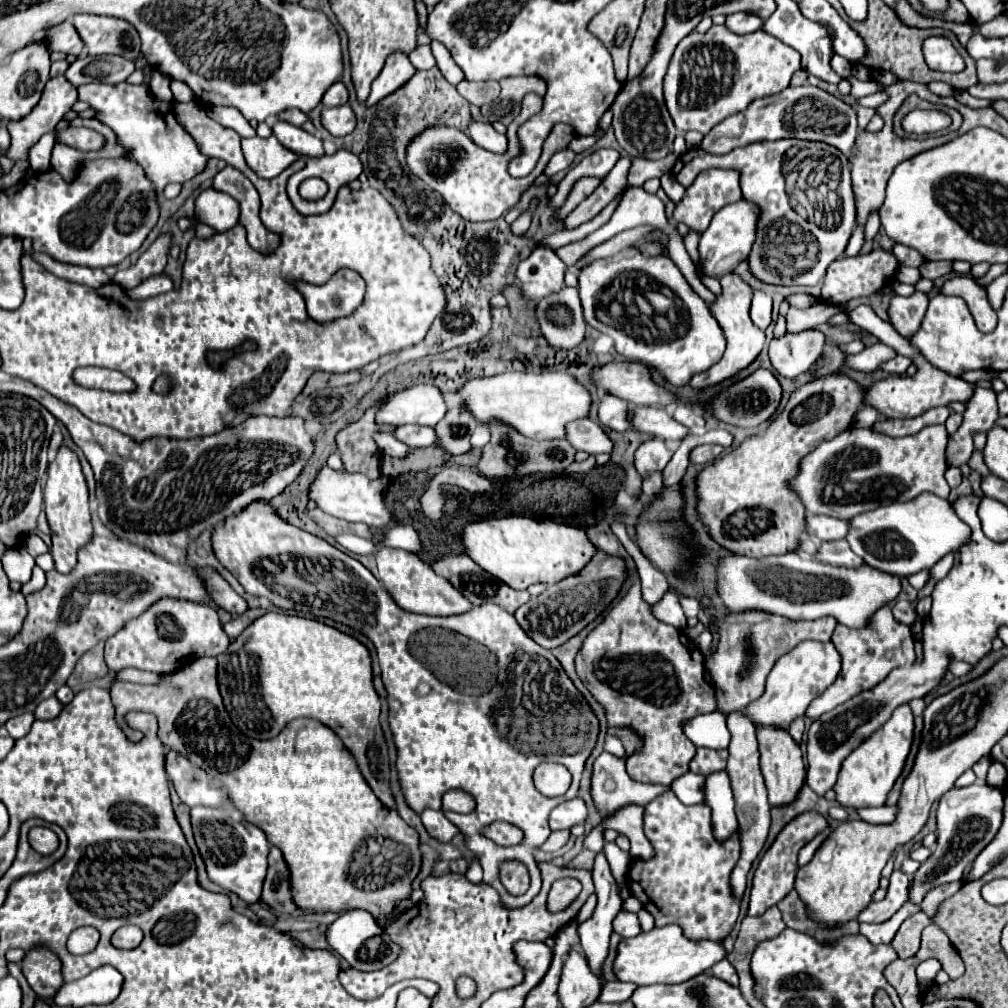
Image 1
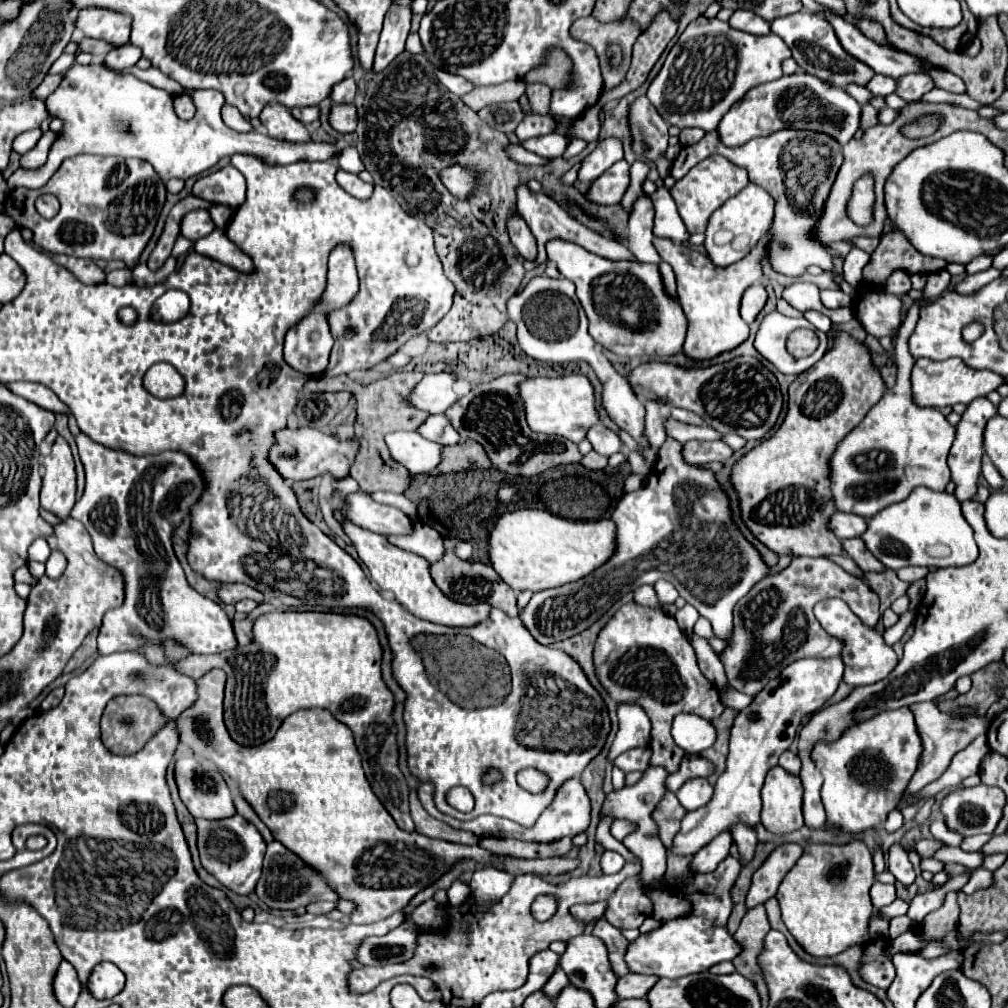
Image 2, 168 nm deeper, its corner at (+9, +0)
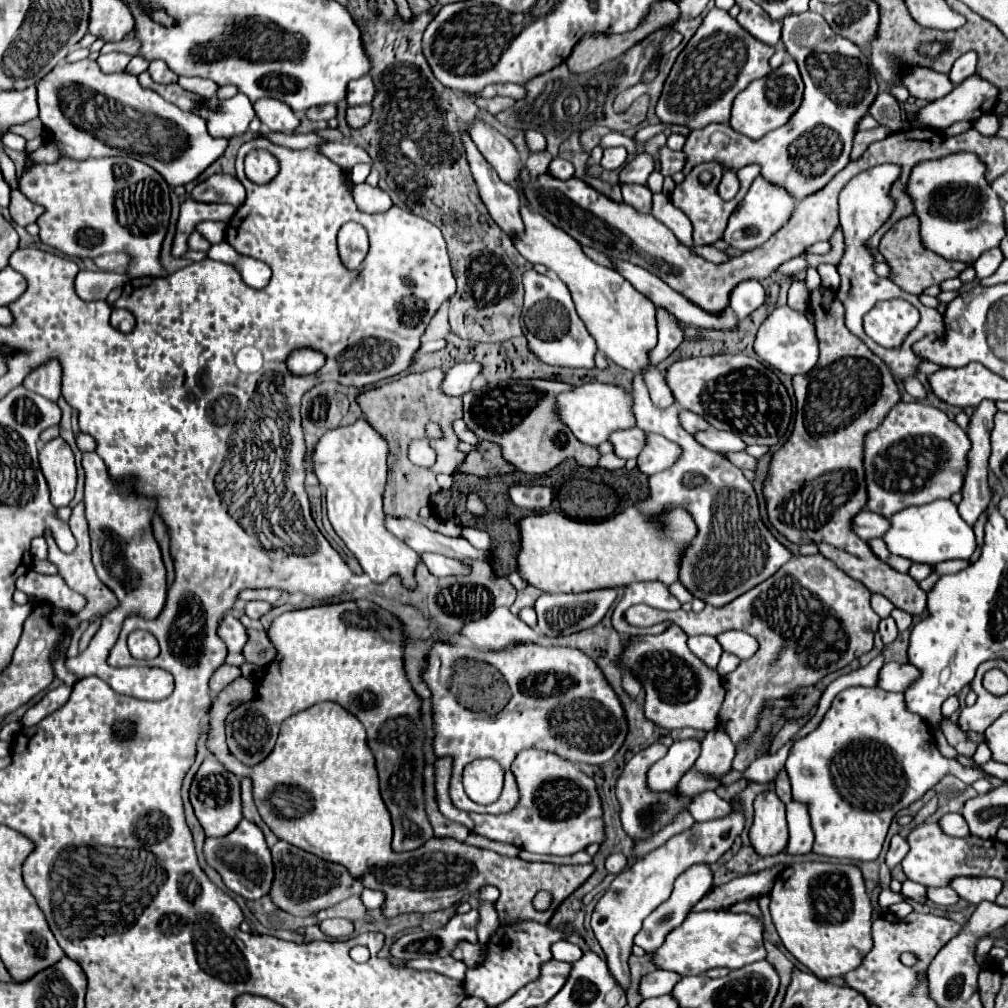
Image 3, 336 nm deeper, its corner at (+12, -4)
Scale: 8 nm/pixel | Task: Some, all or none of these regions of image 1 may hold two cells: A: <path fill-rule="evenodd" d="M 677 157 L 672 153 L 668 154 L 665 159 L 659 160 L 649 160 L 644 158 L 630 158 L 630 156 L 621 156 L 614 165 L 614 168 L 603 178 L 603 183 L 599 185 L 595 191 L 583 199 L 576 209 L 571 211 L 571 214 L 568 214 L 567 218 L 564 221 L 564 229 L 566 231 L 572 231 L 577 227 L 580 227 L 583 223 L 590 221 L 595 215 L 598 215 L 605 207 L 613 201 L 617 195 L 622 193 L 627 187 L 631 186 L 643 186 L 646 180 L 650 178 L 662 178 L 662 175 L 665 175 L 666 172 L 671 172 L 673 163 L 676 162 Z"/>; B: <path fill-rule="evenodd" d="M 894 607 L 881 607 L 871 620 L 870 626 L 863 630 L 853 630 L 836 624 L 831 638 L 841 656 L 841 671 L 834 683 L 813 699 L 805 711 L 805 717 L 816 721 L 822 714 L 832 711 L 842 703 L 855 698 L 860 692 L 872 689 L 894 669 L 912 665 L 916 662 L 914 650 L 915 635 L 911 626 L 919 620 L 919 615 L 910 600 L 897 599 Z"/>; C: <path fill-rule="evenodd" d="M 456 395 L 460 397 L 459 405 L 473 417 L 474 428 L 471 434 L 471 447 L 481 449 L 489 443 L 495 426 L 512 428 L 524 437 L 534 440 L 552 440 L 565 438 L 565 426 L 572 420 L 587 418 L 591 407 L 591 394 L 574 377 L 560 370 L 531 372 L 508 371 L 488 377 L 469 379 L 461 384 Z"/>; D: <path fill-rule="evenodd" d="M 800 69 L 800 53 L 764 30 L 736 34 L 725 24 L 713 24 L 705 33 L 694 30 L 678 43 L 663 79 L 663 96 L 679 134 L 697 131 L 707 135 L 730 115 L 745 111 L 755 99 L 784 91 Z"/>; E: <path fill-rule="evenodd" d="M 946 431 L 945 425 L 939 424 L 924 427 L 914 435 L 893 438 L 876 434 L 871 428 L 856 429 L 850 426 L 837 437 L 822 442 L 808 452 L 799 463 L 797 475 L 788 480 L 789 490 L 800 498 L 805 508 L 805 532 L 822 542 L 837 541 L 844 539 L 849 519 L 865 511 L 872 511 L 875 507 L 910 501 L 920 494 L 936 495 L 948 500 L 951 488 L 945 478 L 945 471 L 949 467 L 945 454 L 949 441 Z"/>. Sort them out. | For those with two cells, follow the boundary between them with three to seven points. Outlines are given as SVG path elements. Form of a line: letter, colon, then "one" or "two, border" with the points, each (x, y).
A: two, border (632, 158), (626, 173), (626, 183), (628, 186)
B: two, border (891, 608), (891, 613), (897, 620), (910, 626)
C: one
D: one
E: two, border (806, 515), (809, 513), (826, 514), (847, 520)

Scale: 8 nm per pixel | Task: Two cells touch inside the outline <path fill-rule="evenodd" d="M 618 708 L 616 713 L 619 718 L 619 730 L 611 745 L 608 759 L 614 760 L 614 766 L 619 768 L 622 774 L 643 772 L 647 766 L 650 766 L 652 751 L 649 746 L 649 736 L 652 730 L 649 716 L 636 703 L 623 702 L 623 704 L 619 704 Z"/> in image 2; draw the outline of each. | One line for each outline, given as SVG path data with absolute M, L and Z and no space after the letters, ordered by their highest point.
M623 702L616 711L619 730L608 753L609 760L615 760L618 754L634 746L648 746L652 726L649 716L636 703Z
M649 745L629 748L628 751L616 756L614 766L619 768L622 774L643 772L647 766L650 766L651 751Z

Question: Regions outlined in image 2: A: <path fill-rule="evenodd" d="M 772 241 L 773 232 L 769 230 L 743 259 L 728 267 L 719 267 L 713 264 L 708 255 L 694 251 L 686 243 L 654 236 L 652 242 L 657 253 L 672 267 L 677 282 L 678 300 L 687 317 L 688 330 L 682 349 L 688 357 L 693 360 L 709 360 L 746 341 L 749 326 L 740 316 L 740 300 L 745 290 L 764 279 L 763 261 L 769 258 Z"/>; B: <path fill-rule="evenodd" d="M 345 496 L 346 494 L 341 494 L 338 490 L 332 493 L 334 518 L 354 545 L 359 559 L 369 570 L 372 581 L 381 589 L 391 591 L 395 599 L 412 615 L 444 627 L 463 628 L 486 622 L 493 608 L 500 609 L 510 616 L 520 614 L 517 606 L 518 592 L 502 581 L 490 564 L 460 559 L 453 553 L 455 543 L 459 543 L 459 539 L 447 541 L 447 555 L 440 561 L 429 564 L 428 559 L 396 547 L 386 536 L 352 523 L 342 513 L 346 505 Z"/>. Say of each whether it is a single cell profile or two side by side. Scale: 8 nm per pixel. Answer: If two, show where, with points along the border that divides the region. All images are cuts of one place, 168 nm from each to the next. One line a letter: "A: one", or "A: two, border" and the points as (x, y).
A: one
B: two, border (430, 564), (430, 577), (446, 596), (463, 603), (486, 601), (493, 607)

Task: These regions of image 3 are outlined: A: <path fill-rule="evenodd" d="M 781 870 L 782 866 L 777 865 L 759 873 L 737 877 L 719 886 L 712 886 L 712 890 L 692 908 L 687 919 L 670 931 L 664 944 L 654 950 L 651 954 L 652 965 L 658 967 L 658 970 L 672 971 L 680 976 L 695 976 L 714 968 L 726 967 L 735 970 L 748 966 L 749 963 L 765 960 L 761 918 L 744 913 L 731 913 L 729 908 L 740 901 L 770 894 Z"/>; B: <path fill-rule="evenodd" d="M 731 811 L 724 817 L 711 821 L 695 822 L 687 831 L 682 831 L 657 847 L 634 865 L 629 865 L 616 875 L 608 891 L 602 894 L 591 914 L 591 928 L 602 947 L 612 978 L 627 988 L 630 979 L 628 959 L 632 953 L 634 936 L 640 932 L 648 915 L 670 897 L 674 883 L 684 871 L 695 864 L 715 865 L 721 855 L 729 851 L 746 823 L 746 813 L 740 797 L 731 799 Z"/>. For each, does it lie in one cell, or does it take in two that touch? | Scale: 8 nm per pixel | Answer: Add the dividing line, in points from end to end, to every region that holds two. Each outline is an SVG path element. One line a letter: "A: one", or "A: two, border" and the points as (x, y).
A: two, border (728, 910), (709, 910), (691, 912)
B: one

